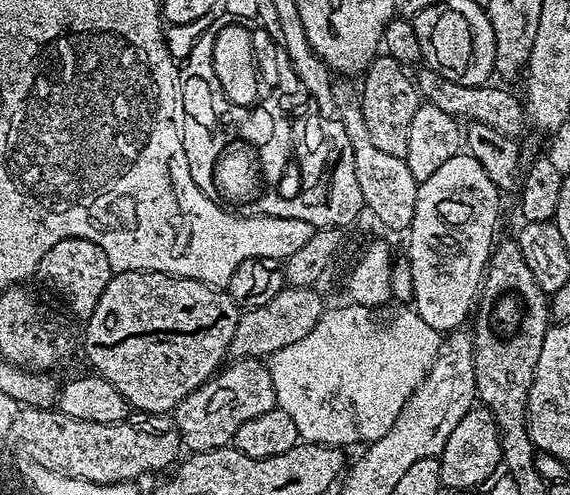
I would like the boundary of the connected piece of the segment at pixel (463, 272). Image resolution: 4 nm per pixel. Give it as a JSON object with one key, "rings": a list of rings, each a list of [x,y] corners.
{"rings":[[[468,152],[455,154],[435,175],[418,185],[416,210],[407,235],[406,251],[412,272],[412,304],[421,319],[441,334],[459,329],[471,313],[496,240],[494,232],[498,222],[500,197],[498,186],[489,179],[480,162]]]}

